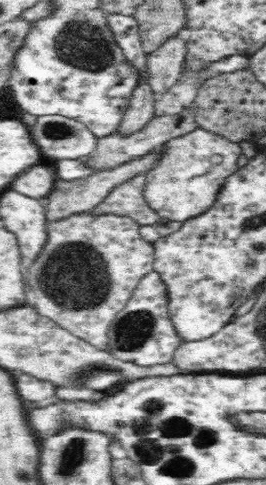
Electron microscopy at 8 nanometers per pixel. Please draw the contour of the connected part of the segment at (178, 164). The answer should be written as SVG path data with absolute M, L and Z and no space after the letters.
M197 126L192 132L167 140L160 146L160 152L156 153L157 163L145 174L147 182L142 191L143 197L160 217L183 223L186 219L198 216L213 203L224 179L239 168L236 164L242 150L238 142Z

